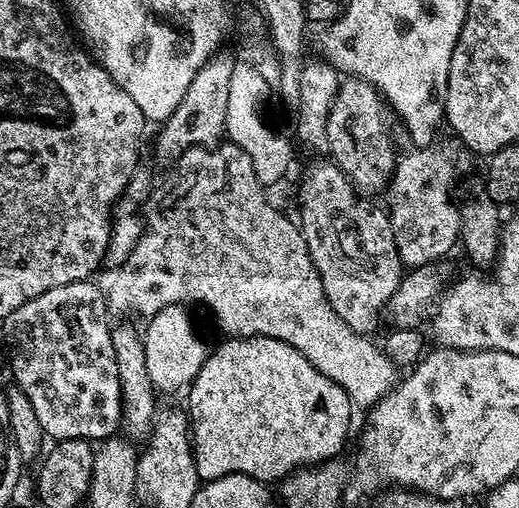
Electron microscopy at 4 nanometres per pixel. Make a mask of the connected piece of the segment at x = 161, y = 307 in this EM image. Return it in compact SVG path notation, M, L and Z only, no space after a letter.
M222 143L214 148L188 149L178 158L173 169L174 174L170 177L170 189L164 190L159 197L158 194L151 196L148 208L144 213L140 239L136 243L132 255L128 255L126 262L113 274L114 282L111 283L110 290L108 288L105 290L104 301L111 314L114 312L116 316L124 317L131 313L134 317L149 319L173 305L186 307L191 304L189 301L195 301L198 305L207 305L210 308L210 313L218 320L219 327L230 337L271 337L277 341L288 343L288 347L300 351L300 355L304 355L304 359L308 359L308 363L312 363L312 367L316 367L316 371L320 371L320 375L328 375L328 379L332 379L336 383L340 383L340 387L344 387L351 406L369 407L375 405L389 389L394 388L396 384L395 365L383 355L381 348L375 342L374 345L370 342L371 338L367 334L352 331L352 327L348 327L348 323L344 323L344 319L340 319L340 315L336 315L336 311L330 306L324 295L324 283L312 263L312 255L308 251L308 243L304 239L301 228L295 222L293 225L280 210L273 209L266 202L265 191L267 190L258 181L250 162L250 156L240 146Z

